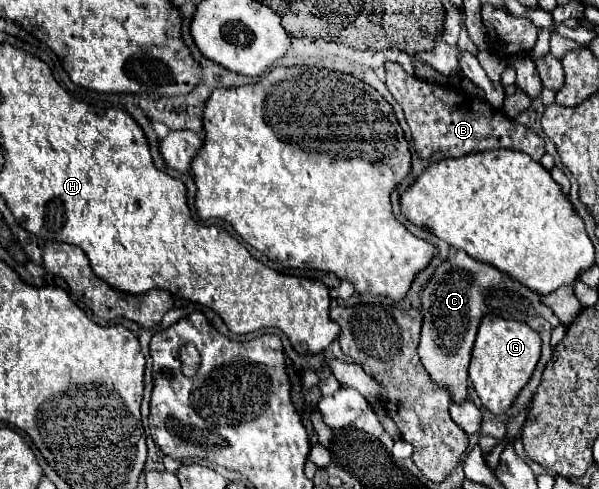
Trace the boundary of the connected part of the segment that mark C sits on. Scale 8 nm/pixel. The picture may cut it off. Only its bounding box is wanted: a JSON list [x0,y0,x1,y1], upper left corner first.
[419,251,559,401]

